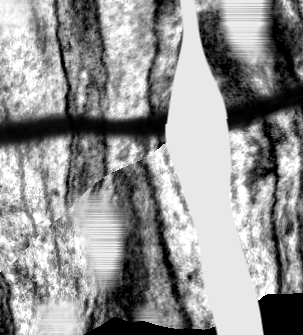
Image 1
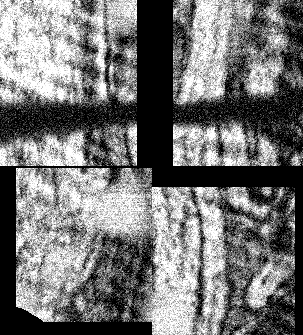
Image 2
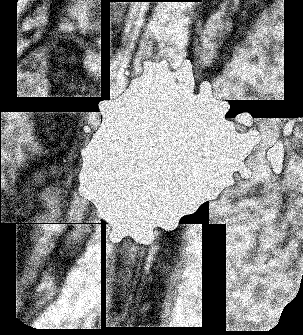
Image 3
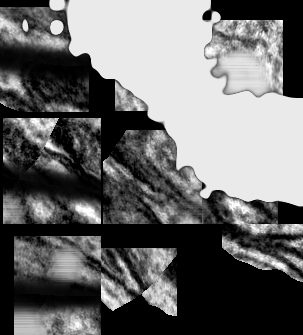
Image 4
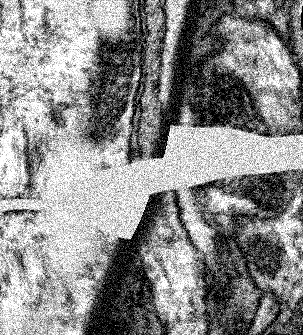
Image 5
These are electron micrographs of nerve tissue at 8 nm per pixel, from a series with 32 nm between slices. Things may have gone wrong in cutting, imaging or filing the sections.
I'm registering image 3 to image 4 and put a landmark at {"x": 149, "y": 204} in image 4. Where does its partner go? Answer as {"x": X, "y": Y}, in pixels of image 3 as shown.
{"x": 222, "y": 8}

